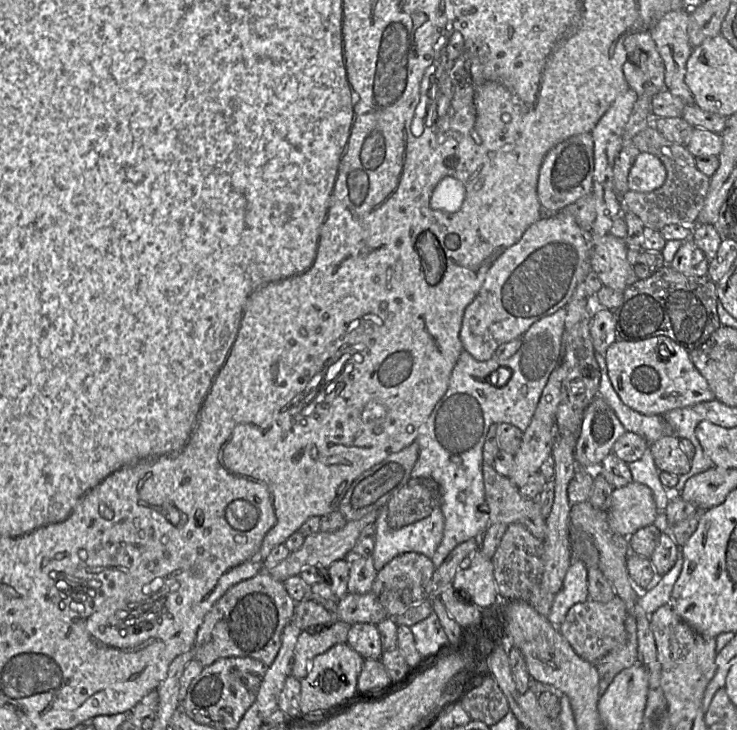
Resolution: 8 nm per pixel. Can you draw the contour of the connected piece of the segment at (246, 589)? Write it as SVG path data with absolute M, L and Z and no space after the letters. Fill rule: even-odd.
M265 571L237 583L205 615L192 649L194 659L205 667L220 658L250 657L269 667L281 647L283 629L293 621L295 605L283 582Z

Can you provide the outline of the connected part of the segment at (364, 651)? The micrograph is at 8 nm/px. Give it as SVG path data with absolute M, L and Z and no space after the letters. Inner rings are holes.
M356 623L351 625L346 643L365 659L380 659L383 648L376 625Z

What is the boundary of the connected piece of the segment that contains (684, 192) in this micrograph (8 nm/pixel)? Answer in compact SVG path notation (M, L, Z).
M653 125L632 138L633 144L640 152L657 156L666 168L666 180L658 189L639 193L628 191L619 197L622 214L630 212L638 216L645 228L660 231L667 225L693 225L702 210L709 189L710 177L703 174L696 166L696 157L686 146L667 140Z

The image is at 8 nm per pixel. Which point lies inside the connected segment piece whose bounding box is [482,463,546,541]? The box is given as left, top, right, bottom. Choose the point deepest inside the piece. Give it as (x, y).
(505, 504)

